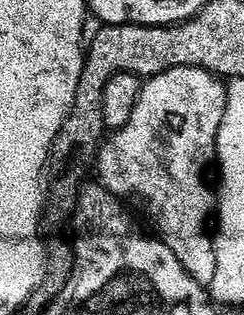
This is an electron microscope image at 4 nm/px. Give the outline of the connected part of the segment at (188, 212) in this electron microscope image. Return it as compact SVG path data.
M178 66L177 68L169 68L160 74L153 74L140 85L137 104L133 106L133 116L129 116L129 120L121 129L112 130L104 137L93 163L94 173L99 173L96 174L98 182L100 182L108 192L118 196L124 203L131 204L131 201L135 201L136 204L151 217L151 222L155 225L154 233L169 248L169 252L173 252L173 256L177 256L177 260L181 262L181 268L183 268L193 280L200 284L210 284L213 280L213 272L217 272L215 243L212 235L209 233L209 222L207 226L207 217L209 217L210 214L212 217L213 207L216 205L217 198L213 193L212 187L211 190L207 187L207 162L209 166L215 152L215 136L221 122L221 114L225 109L226 99L227 92L224 83L220 81L216 75L209 73L207 70L203 70L199 66Z

